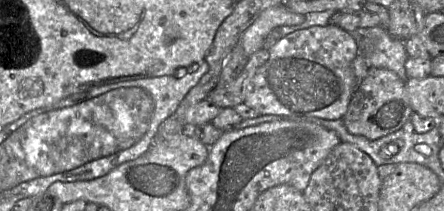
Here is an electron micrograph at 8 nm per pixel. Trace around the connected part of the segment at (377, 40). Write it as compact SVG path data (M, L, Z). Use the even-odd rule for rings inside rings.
M375 26L359 28L351 32L358 43L360 37L371 39L371 52L364 55L369 68L384 68L395 72L403 81L407 81L405 62L408 55L404 41L391 37L386 28Z

